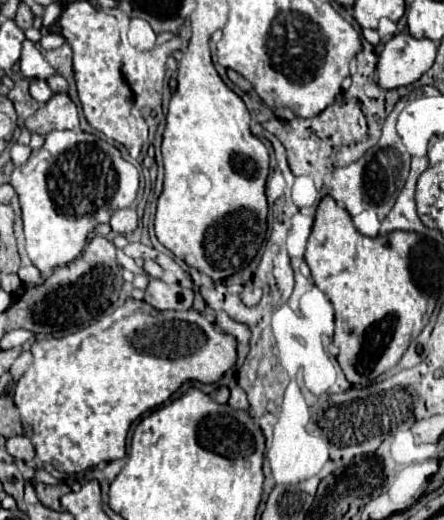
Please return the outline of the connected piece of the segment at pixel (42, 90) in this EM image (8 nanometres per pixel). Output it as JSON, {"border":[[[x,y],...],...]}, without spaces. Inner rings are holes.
{"border":[[[32,79],[32,81],[30,81],[30,95],[32,95],[40,105],[44,105],[44,103],[52,97],[52,91],[50,91],[50,87],[48,87],[46,81]]]}

